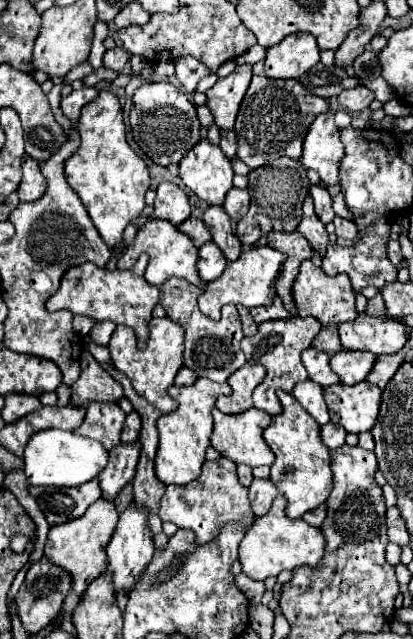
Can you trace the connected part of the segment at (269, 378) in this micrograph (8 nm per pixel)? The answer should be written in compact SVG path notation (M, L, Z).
M289 317L279 321L265 321L259 325L259 331L253 337L243 337L241 349L249 363L261 363L267 369L263 383L259 383L253 391L253 403L257 409L267 411L269 415L277 415L281 411L281 403L277 399L277 389L291 393L295 383L307 379L307 371L301 363L301 351L311 347L311 341L317 337L321 323L315 317Z

